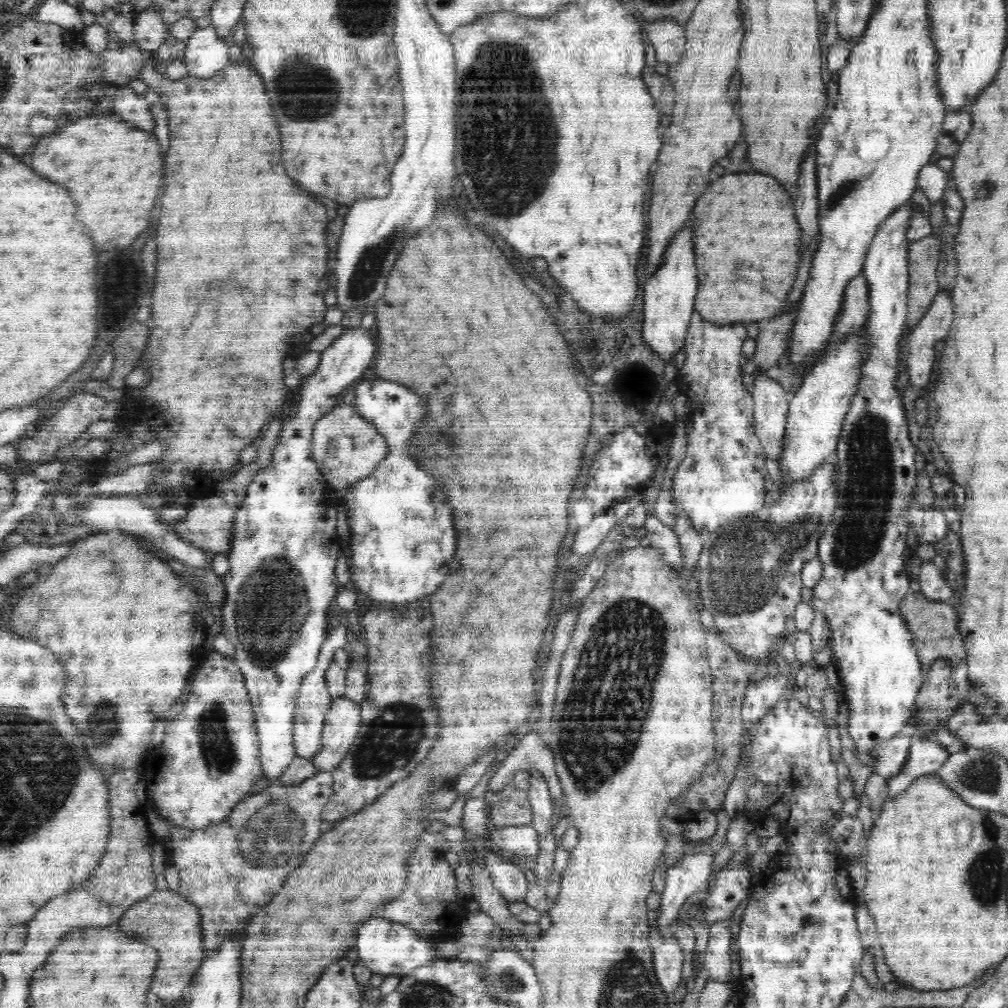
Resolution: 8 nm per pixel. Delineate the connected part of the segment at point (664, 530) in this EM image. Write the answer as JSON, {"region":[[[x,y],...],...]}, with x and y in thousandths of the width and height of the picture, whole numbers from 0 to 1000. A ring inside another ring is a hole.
{"region":[[[650,510],[640,514],[638,524],[646,542],[657,549],[659,558],[670,562],[668,565],[678,564],[674,534],[669,525],[664,520],[658,519]]]}

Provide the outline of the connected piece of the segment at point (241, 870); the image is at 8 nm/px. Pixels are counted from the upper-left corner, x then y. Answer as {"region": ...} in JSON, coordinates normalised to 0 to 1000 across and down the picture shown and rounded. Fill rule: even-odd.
{"region":[[[313,765],[310,772],[294,780],[282,780],[272,775],[260,786],[244,790],[217,816],[201,822],[188,823],[170,818],[167,859],[177,863],[177,886],[196,900],[201,923],[203,948],[212,944],[226,929],[241,933],[249,910],[270,893],[282,879],[286,867],[296,861],[306,845],[319,829],[320,804],[330,787],[330,771],[327,766]]]}

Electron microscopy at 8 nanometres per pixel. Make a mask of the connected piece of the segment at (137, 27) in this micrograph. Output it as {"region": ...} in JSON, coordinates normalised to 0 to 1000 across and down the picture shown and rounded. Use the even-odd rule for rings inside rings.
{"region":[[[153,6],[144,8],[132,22],[133,45],[144,52],[153,52],[159,48],[168,34],[168,26],[161,19],[159,9]]]}

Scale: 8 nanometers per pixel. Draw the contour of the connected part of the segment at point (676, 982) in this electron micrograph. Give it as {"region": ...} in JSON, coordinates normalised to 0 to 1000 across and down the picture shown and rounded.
{"region":[[[668,926],[648,940],[649,964],[661,986],[669,985],[675,978],[677,954],[679,954],[679,943]]]}

